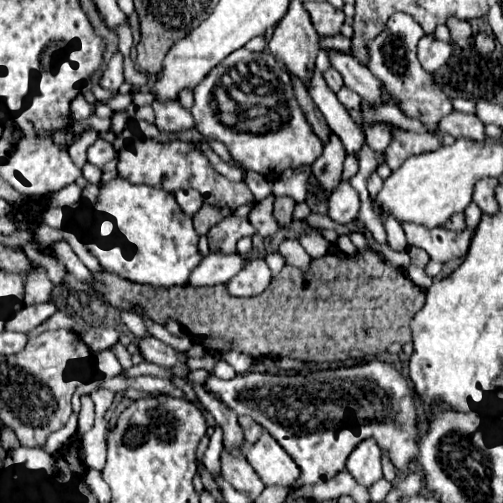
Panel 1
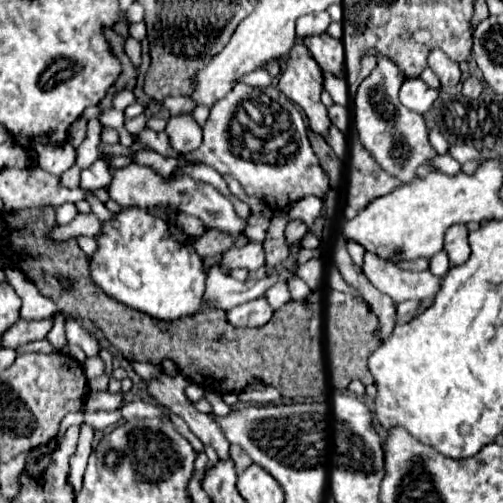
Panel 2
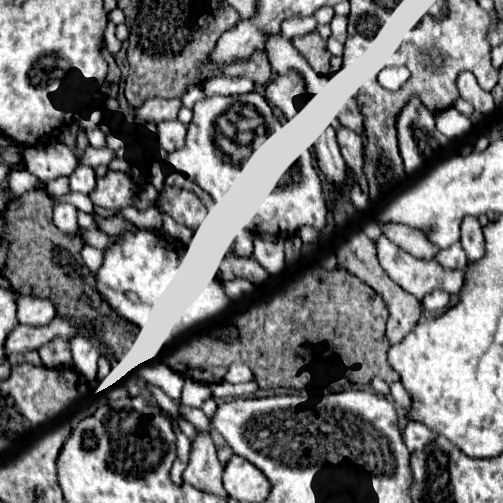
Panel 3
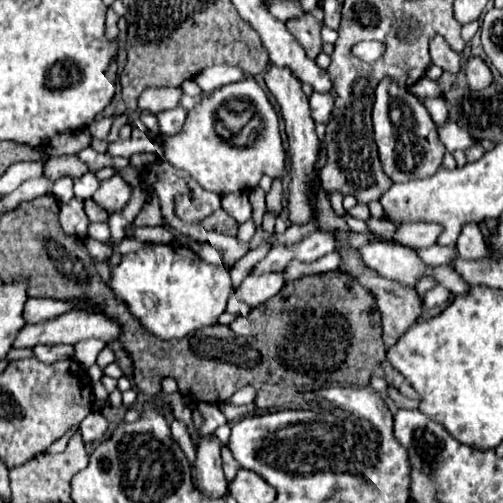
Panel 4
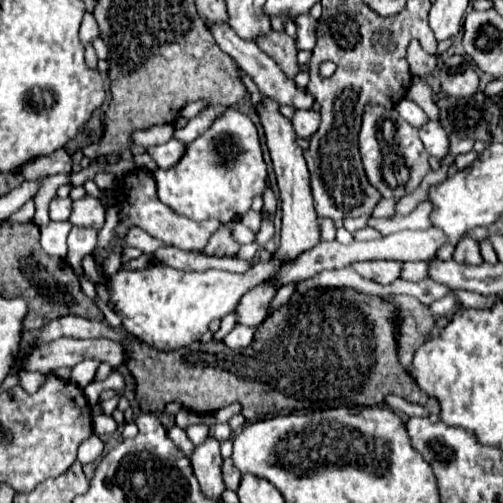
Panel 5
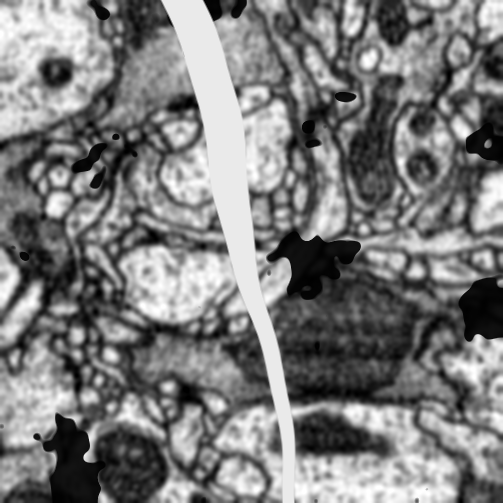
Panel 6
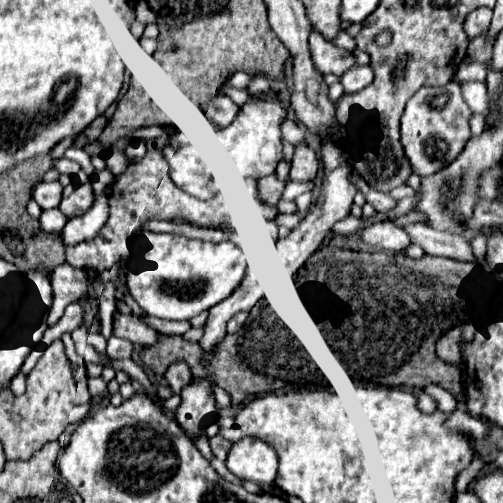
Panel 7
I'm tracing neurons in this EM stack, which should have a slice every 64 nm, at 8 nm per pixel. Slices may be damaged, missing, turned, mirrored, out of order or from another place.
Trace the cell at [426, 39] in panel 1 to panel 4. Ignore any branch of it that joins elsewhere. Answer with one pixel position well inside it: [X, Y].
[427, 88]

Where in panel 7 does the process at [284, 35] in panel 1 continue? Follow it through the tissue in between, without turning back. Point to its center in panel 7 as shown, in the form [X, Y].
[335, 203]

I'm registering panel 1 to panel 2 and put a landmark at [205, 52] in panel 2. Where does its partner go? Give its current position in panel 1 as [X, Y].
[190, 24]

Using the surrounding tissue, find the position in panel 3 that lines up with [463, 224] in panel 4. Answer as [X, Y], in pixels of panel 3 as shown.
[467, 223]

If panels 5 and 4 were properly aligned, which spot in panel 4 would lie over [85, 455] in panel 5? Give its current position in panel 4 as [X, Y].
[85, 432]

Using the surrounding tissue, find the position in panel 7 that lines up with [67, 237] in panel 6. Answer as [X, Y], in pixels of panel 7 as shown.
[62, 254]

